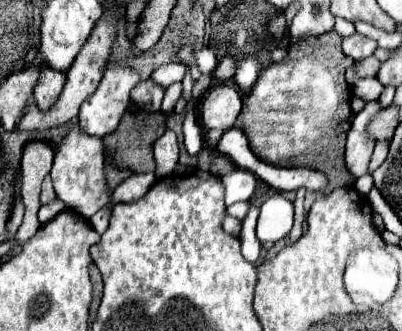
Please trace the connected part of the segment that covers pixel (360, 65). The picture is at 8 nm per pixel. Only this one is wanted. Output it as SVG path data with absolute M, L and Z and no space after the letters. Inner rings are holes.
M368 57L368 59L358 61L358 63L356 63L356 69L358 69L358 75L360 75L360 77L368 77L368 75L376 75L376 73L378 73L378 65L380 65L378 59Z

